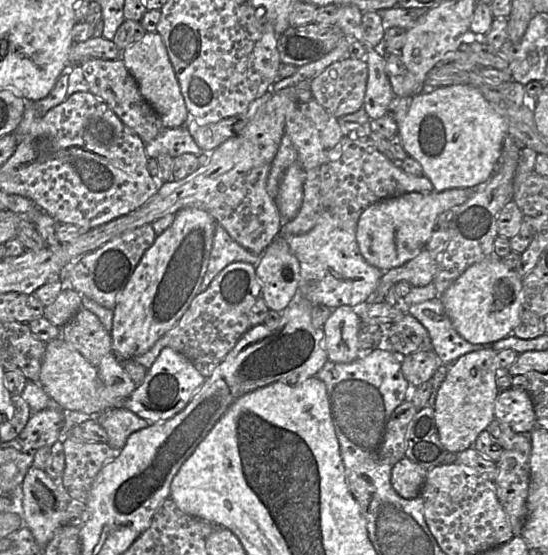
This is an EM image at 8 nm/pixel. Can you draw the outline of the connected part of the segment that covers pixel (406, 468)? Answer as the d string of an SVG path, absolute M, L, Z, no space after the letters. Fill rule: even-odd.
M404 457L393 465L390 478L391 485L402 498L414 499L421 494L427 471L429 470L425 470Z

